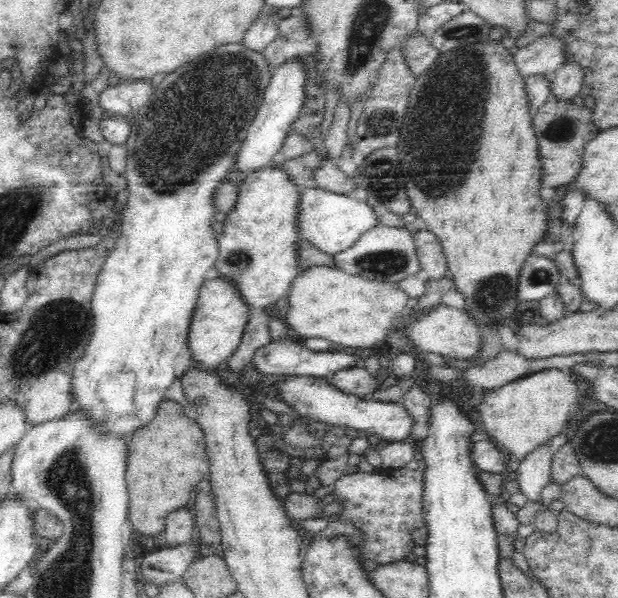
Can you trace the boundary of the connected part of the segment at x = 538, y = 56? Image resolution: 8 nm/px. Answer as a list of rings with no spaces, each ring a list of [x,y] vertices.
[[[541,36],[527,48],[521,48],[512,56],[514,65],[523,78],[550,76],[564,64],[562,42],[554,36]]]

